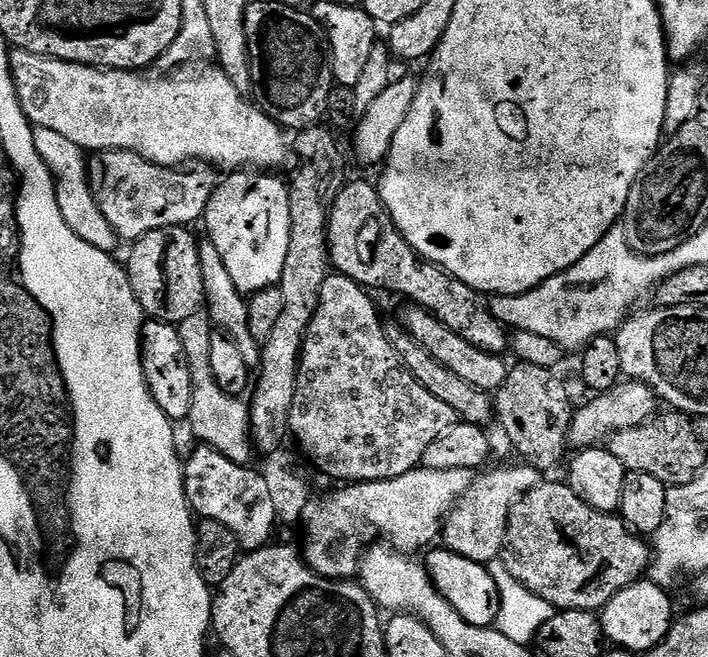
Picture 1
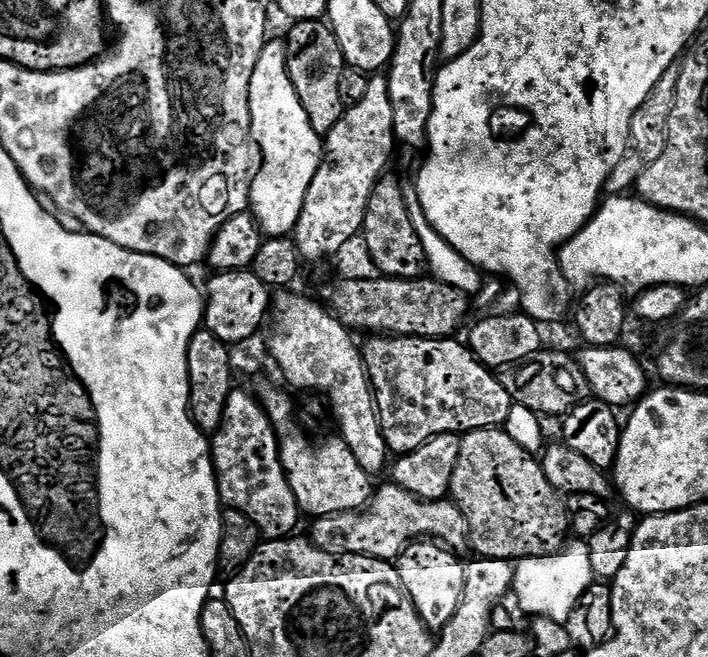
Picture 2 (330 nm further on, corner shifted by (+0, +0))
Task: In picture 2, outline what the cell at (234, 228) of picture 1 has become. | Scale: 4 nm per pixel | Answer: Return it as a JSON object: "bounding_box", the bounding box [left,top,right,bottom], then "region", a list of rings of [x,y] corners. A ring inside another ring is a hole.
{"bounding_box":[248,39,324,237],"region":[[[269,39],[262,54],[258,54],[258,66],[254,66],[248,87],[248,106],[252,142],[258,153],[258,167],[251,173],[248,189],[250,213],[265,237],[287,237],[296,231],[296,223],[306,202],[306,190],[310,190],[310,182],[314,182],[314,174],[320,169],[324,146],[321,133],[313,126],[300,95],[294,90],[294,82],[290,82],[288,49],[283,39]]]}

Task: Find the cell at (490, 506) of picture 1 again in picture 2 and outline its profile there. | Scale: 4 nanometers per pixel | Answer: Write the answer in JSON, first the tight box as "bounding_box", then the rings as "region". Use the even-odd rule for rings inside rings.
{"bounding_box":[310,482,470,562],"region":[[[385,482],[381,488],[379,485],[373,491],[372,499],[356,512],[339,512],[338,514],[318,516],[311,521],[311,524],[310,539],[312,544],[330,554],[358,554],[389,562],[395,561],[402,555],[408,549],[409,544],[423,541],[425,538],[431,538],[449,550],[467,549],[470,544],[465,513],[456,504],[453,504],[451,499],[420,500],[416,496],[410,495],[409,492],[403,492],[398,485],[391,482]]]}

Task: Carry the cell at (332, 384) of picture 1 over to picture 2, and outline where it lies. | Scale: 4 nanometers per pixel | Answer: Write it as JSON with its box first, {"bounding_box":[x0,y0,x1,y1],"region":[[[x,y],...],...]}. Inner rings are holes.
{"bounding_box":[362,334,513,454],"region":[[[372,334],[367,337],[368,340],[362,344],[362,353],[364,356],[364,365],[368,371],[368,381],[372,383],[372,395],[376,397],[376,413],[380,415],[380,429],[388,443],[388,451],[392,454],[403,454],[405,452],[413,452],[418,450],[418,446],[422,446],[430,438],[441,436],[447,432],[455,432],[463,434],[465,432],[477,432],[480,428],[499,428],[506,422],[506,418],[510,414],[513,406],[512,395],[500,385],[499,379],[483,364],[476,361],[476,356],[467,343],[461,342],[456,338],[441,338],[431,340],[430,338],[422,338],[421,336],[385,336],[380,334]]]}

